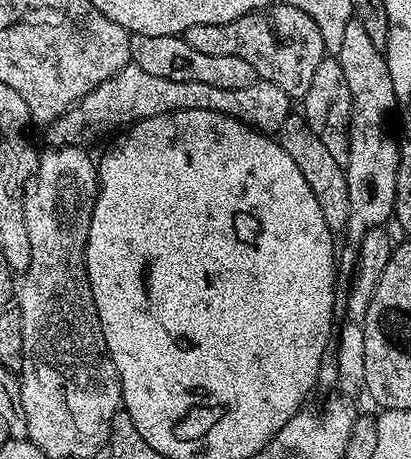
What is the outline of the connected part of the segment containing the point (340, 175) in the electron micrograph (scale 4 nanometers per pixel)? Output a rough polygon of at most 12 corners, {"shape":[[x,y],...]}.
{"shape":[[304,114],[275,132],[299,165],[330,231],[351,217],[345,169]]}

